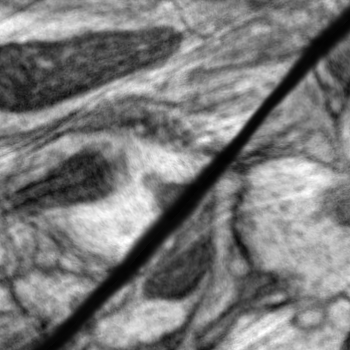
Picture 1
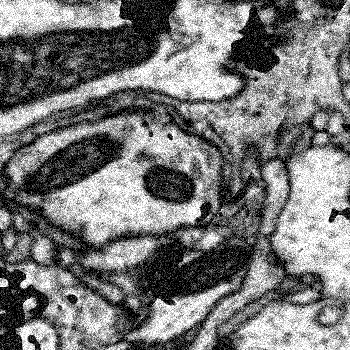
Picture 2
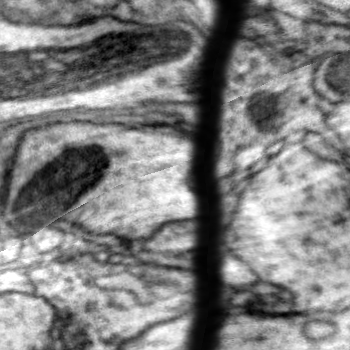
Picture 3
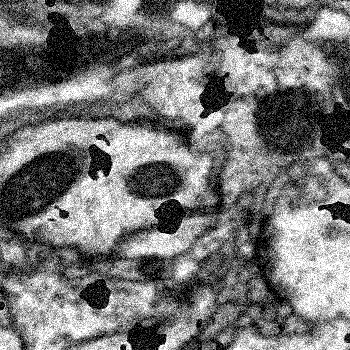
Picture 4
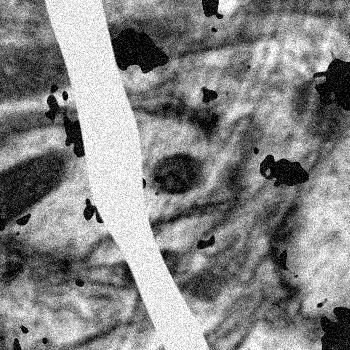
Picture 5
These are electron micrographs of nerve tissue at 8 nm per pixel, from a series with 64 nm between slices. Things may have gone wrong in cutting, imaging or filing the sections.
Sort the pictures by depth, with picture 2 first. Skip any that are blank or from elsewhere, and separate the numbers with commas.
2, 1, 3, 5, 4

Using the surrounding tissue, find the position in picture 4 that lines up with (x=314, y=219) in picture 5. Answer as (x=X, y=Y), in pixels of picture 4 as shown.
(x=284, y=229)

